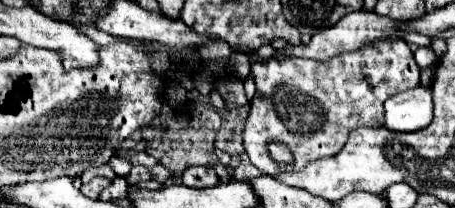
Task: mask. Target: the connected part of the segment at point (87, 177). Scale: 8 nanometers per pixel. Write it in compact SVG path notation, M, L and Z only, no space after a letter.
M108 163L103 165L91 165L83 174L80 176L82 183L90 182L94 177L102 176L113 180L116 174L111 169Z

